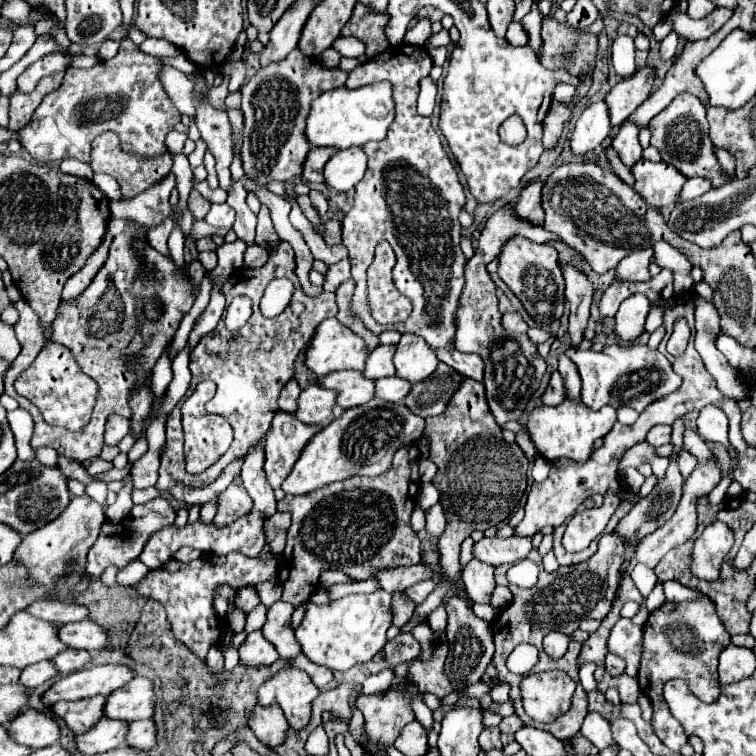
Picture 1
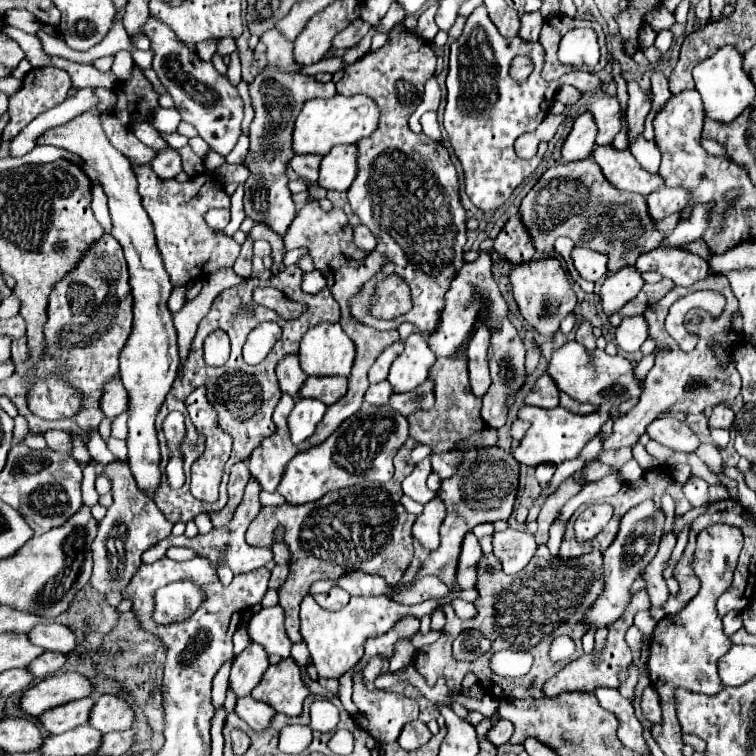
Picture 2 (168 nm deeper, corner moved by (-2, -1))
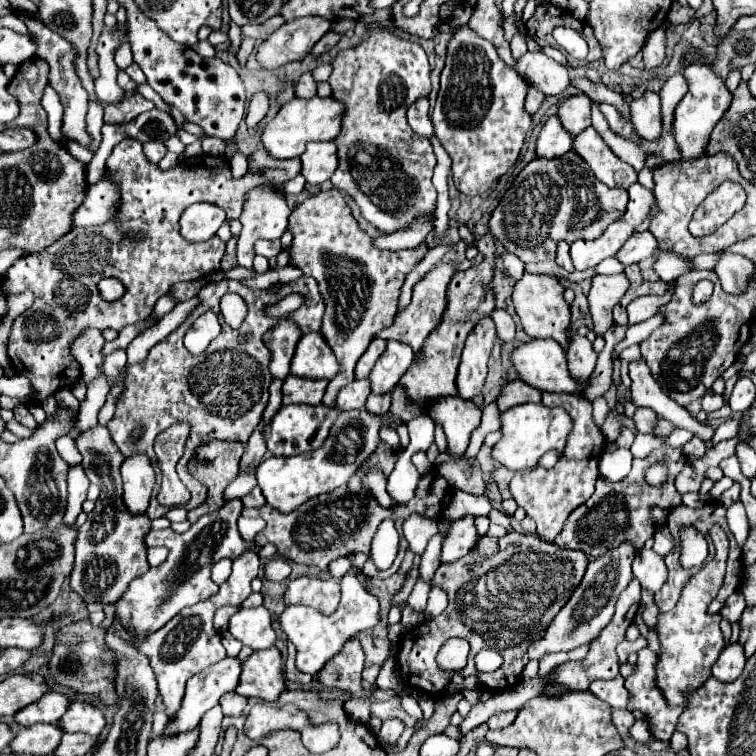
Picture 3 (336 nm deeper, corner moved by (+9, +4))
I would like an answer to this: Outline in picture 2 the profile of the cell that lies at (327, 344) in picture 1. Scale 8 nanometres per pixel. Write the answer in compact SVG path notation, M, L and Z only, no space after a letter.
M322 322L300 342L300 366L308 376L350 376L356 346L340 324Z

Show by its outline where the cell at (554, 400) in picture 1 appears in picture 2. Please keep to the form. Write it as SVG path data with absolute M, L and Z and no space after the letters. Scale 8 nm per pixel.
M548 374L540 376L532 388L532 392L526 396L526 404L538 406L538 408L556 408L558 406L558 386L548 378Z

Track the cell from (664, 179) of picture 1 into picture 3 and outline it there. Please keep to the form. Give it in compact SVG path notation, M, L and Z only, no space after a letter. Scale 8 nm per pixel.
M593 127L573 137L573 151L585 159L585 163L595 171L595 177L607 187L629 189L629 185L637 181L637 171L609 149Z

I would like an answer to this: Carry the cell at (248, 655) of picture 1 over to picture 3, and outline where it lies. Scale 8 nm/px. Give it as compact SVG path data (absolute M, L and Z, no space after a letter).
M225 657L223 661L211 665L209 669L201 671L199 675L191 677L187 681L187 691L185 691L185 697L183 697L183 703L181 703L181 709L175 713L173 721L167 721L165 729L161 735L177 735L177 733L183 733L183 731L189 731L189 729L195 729L201 721L201 717L219 703L221 695L223 693L229 693L229 691L235 691L237 683L239 683L239 675L241 675L241 661L237 657Z

